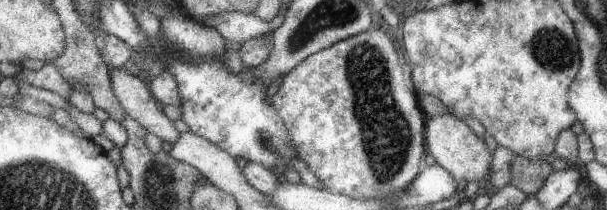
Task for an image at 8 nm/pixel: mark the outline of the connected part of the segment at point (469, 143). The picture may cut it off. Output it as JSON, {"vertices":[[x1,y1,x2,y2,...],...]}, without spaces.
{"vertices":[[442,114,441,116,429,116,426,124,427,152,435,158,436,162,451,173,451,176,459,181,485,182,483,178,489,180,487,170,491,164,491,154,481,140,473,134,473,130,461,122,455,115]]}

